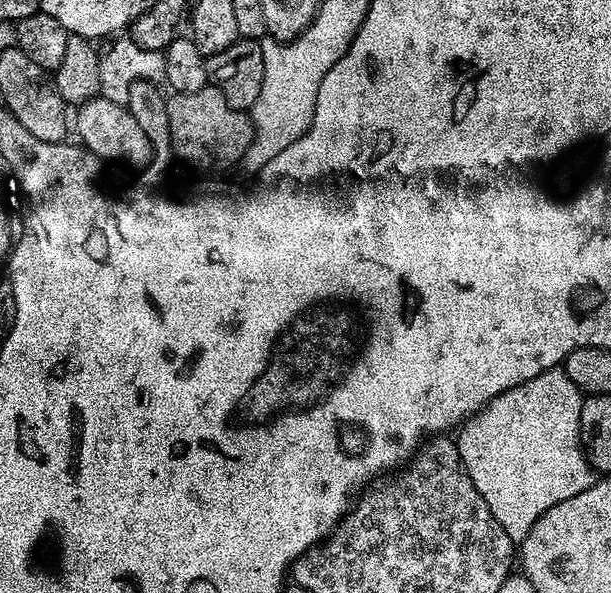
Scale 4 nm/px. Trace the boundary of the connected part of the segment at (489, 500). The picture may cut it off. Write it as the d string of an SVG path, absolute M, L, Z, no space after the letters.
M553 368L543 370L529 382L510 388L505 394L499 394L459 427L460 438L455 439L456 449L460 452L472 489L487 513L489 510L496 517L497 524L515 540L523 540L532 525L551 506L576 496L593 484L594 471L582 449L581 405L582 391L569 380L563 369Z

